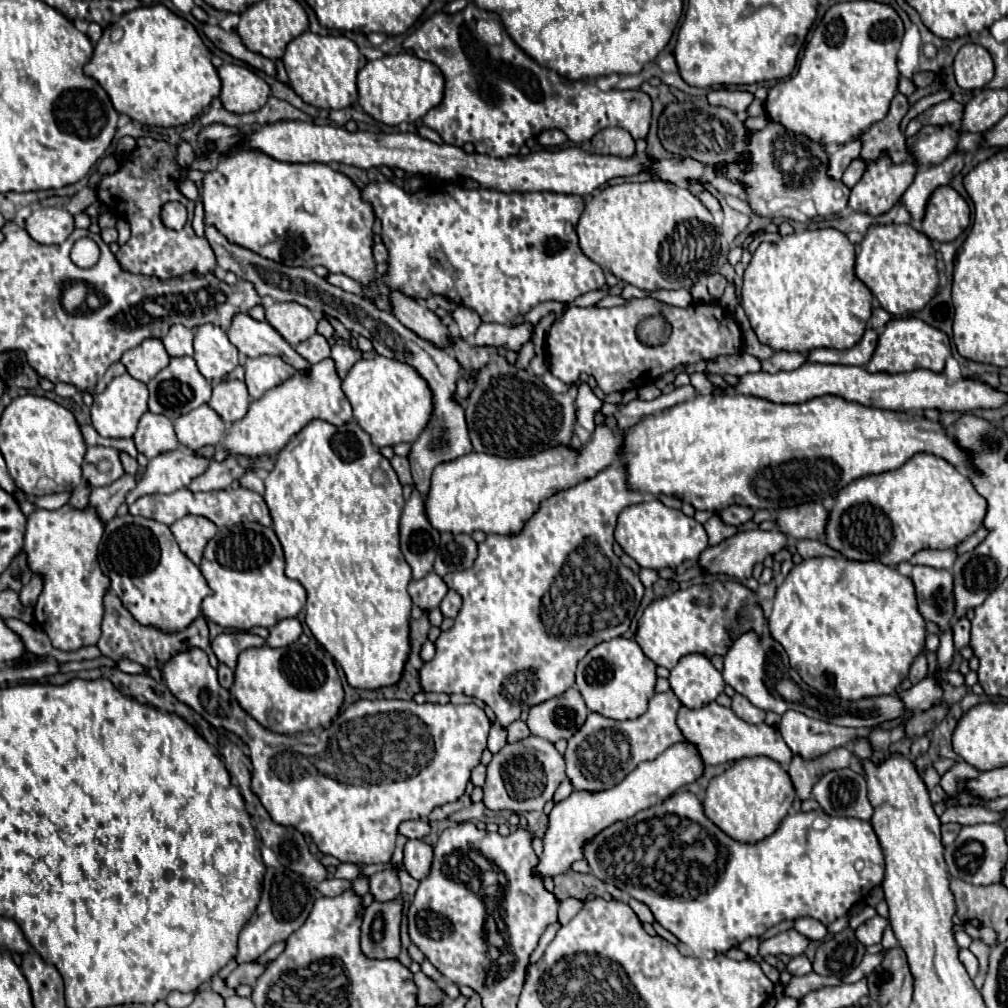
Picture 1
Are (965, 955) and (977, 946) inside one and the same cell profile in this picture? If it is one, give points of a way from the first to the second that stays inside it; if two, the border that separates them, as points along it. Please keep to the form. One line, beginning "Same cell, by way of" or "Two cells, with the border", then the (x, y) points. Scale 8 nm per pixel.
Two cells, with the border (968, 949), (977, 957), (978, 960), (978, 976), (974, 979)

